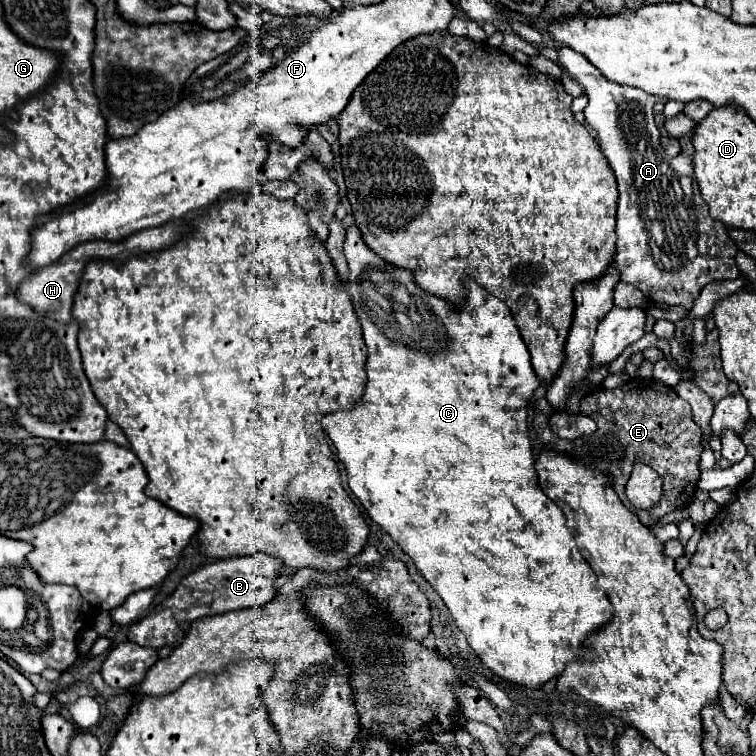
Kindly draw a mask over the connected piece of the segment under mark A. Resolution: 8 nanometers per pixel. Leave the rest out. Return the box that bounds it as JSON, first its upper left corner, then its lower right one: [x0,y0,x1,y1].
[557,46,739,310]

